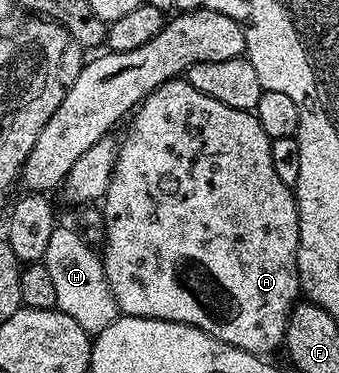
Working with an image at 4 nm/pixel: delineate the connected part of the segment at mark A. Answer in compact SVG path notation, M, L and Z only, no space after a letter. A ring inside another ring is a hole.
M183 77L172 78L154 92L150 92L150 96L146 96L136 107L127 126L128 131L125 132L124 139L119 139L114 172L108 191L102 199L104 275L121 315L196 326L202 332L239 350L272 356L268 354L283 347L288 318L302 294L298 272L300 217L296 207L296 196L293 187L282 184L282 180L278 180L278 175L274 172L274 163L270 161L272 139L266 136L266 132L262 132L262 124L258 124L253 111L230 108L230 104L222 104L222 100L206 96L206 92L198 92L198 88L194 88Z

